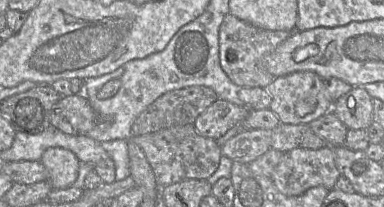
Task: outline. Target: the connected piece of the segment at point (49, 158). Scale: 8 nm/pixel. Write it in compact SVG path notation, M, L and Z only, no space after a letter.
M60 147L48 148L43 153L41 162L47 172L46 180L52 189L67 189L74 186L81 162L72 151Z

